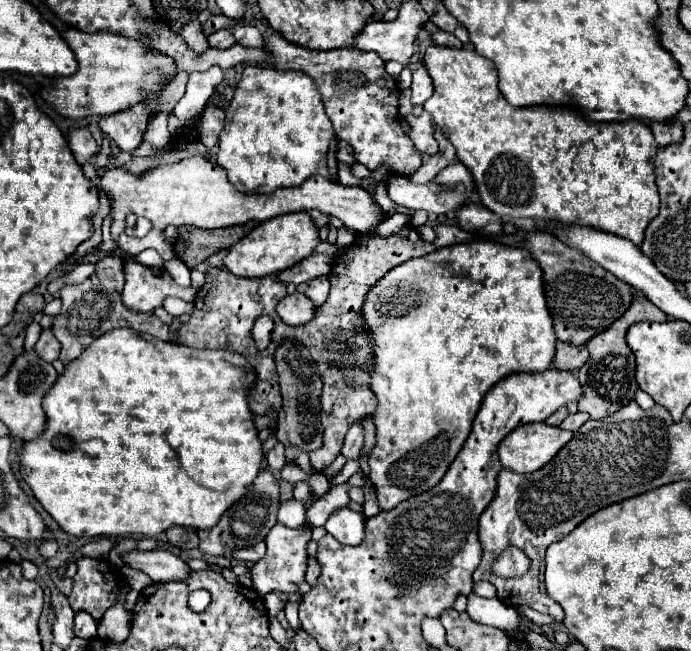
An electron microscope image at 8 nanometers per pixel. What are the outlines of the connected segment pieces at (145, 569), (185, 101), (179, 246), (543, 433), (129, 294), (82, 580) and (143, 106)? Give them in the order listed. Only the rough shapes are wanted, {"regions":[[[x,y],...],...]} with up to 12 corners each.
{"regions":[[[133,550],[123,564],[153,582],[183,580],[189,566],[167,550]],[[223,70],[193,72],[173,116],[191,126],[203,112]],[[249,226],[197,230],[179,228],[175,254],[187,268],[231,248]],[[557,426],[515,428],[497,448],[503,468],[543,468],[573,432]],[[125,260],[123,304],[151,312],[165,296],[193,302],[197,290],[173,282],[165,268]],[[81,558],[67,596],[99,622],[125,586],[109,560]],[[145,102],[103,116],[99,130],[121,150],[133,152],[143,142],[151,112]]]}

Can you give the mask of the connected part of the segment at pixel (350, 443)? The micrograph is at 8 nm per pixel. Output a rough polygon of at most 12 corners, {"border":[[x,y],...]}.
{"border":[[359,422],[349,428],[341,454],[347,460],[359,458],[363,428]]}

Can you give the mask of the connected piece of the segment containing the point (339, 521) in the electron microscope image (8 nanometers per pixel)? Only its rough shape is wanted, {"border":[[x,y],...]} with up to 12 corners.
{"border":[[347,506],[325,522],[341,544],[365,538],[365,516]]}

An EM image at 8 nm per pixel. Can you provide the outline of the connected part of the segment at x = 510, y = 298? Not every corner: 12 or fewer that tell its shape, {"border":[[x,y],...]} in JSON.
{"border":[[539,264],[395,266],[363,320],[381,510],[439,484],[493,384],[551,366]]}

